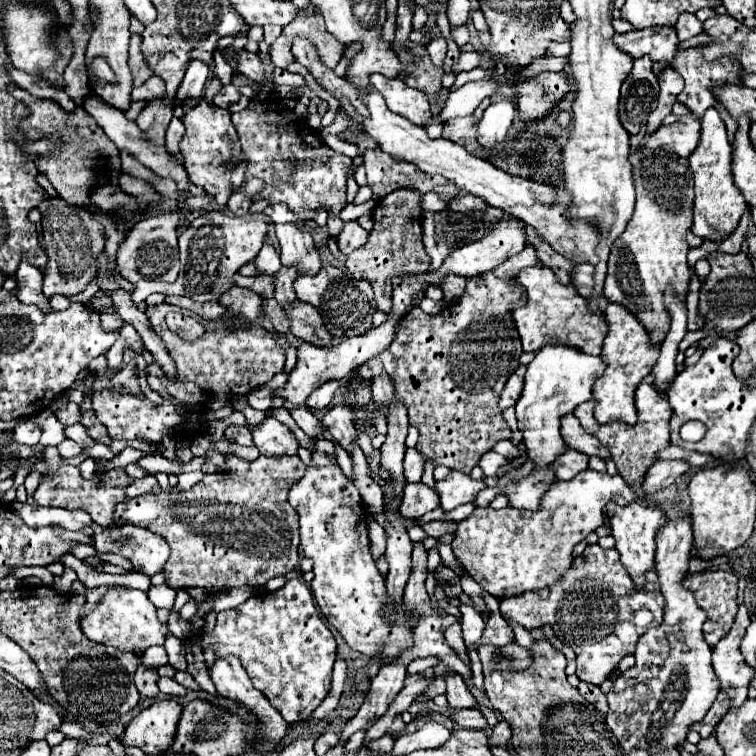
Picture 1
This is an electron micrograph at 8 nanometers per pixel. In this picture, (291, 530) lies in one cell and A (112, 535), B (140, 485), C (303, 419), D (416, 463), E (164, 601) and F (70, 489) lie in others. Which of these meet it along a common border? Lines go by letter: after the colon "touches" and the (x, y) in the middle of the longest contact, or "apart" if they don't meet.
A: touches (153, 532)
B: touches (145, 494)
C: apart
D: apart
E: touches (171, 586)
F: touches (114, 510)

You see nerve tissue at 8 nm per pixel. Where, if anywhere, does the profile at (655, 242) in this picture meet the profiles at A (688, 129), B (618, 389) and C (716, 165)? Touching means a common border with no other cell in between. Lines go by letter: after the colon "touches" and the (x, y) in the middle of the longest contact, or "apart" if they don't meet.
A: touches (666, 150)
B: touches (637, 320)
C: touches (693, 192)

